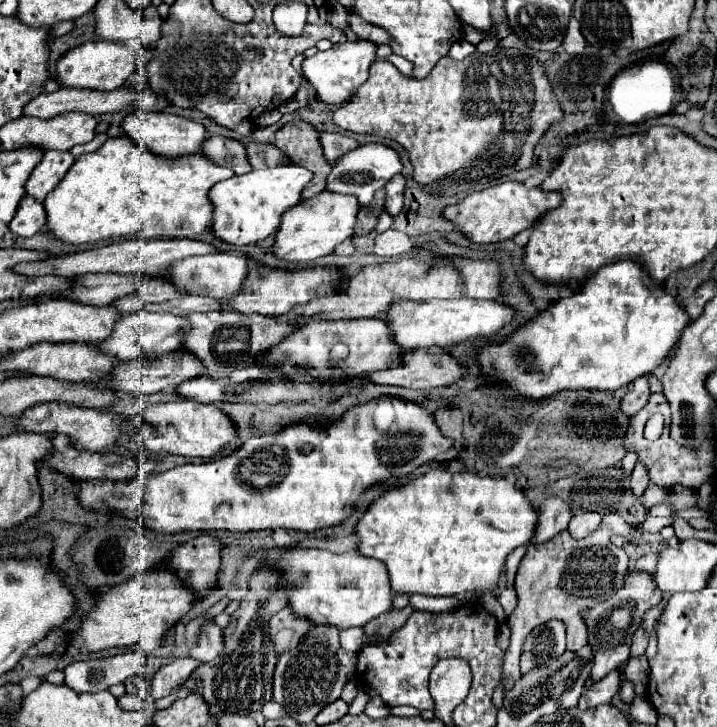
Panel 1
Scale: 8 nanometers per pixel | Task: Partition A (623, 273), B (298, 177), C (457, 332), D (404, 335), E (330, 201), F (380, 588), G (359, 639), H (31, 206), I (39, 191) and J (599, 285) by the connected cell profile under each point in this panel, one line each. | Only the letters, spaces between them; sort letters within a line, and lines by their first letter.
A J
B
C D
E
F
G
H
I

